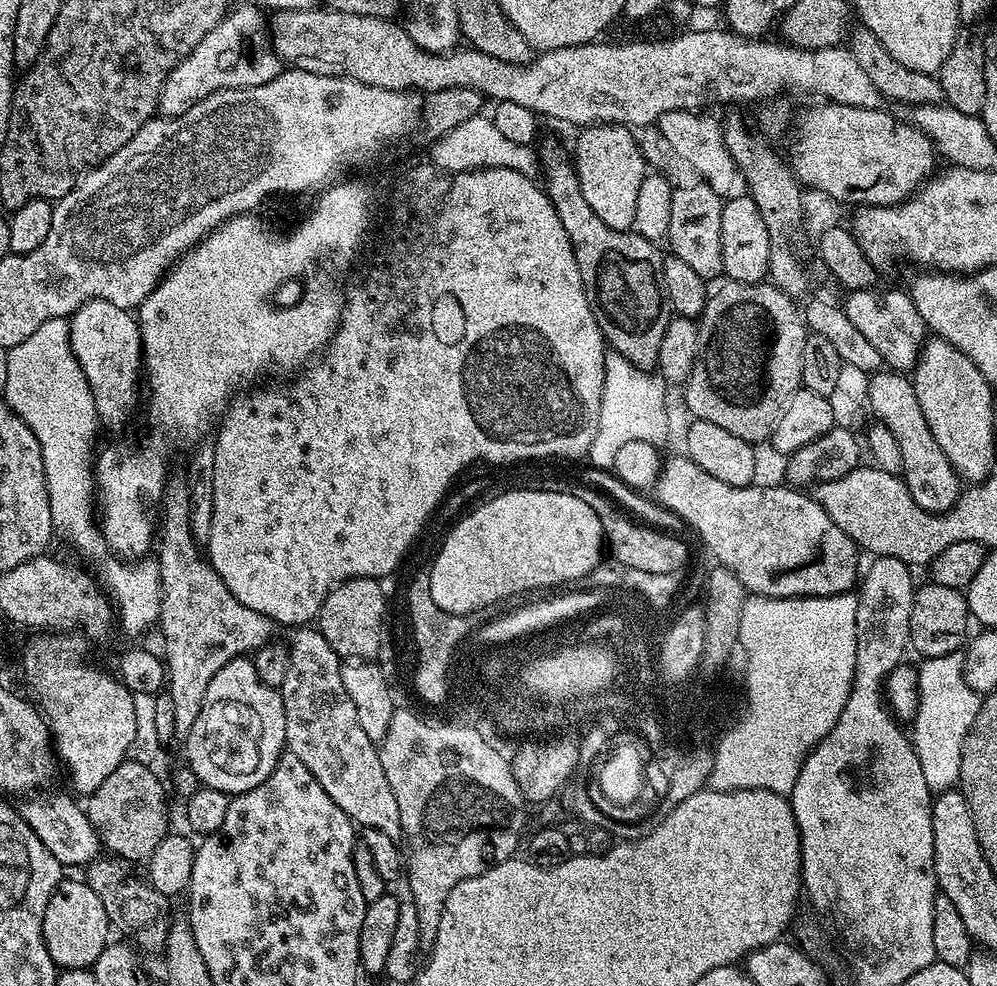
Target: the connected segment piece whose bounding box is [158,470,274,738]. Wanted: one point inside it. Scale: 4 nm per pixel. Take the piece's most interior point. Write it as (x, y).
(203, 626)

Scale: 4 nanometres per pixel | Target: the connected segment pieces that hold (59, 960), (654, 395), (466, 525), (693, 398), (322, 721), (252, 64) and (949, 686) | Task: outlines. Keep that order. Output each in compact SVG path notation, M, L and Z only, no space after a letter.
M61 879L60 885L50 894L50 902L46 902L46 914L42 918L42 934L46 942L46 950L55 962L57 969L87 968L96 963L98 954L110 943L110 925L106 910L102 910L102 902L94 890L90 890L87 879Z
M609 351L604 357L602 414L598 414L598 434L594 434L594 442L590 442L587 463L608 470L613 467L618 450L629 442L663 445L668 436L668 400L664 397L664 390L666 384L659 375L646 368L636 368L622 358L622 354Z
M532 489L509 491L501 496L493 495L487 506L461 515L456 528L449 530L440 553L431 561L433 573L429 590L430 594L434 594L434 602L442 610L459 616L483 613L488 605L515 592L552 588L555 584L568 584L571 580L583 581L590 570L600 563L606 548L604 531L598 514L586 502L569 492Z
M728 280L708 297L704 315L698 320L700 345L693 368L682 385L684 404L695 419L715 422L747 444L760 446L771 437L782 410L802 387L802 350L810 335L801 305L771 282L743 284Z
M304 626L287 641L288 665L286 678L278 689L284 713L286 714L286 738L284 743L287 751L294 754L318 778L318 786L334 798L336 805L352 819L353 825L361 829L373 828L382 830L382 834L394 837L401 835L400 819L398 818L398 801L394 798L394 790L390 790L390 782L386 782L386 770L382 770L380 753L377 745L370 738L366 738L362 725L358 722L358 710L354 710L354 702L350 702L350 694L346 694L346 686L342 686L340 673L341 657L322 638L322 634L315 627Z
M251 6L235 8L233 7L224 19L218 22L218 26L214 26L214 30L210 30L210 34L206 34L206 38L202 38L202 42L198 42L198 46L194 46L194 50L181 64L174 66L174 70L166 78L164 88L160 92L158 112L161 117L171 118L186 114L186 110L195 106L199 100L204 100L215 92L221 92L223 88L262 86L281 72L282 61L279 54L272 49L270 24L265 13Z
M951 652L945 656L929 656L918 668L920 701L915 720L910 724L910 739L922 762L926 786L934 794L957 787L962 766L962 746L970 726L980 709L981 697L966 686L963 655Z

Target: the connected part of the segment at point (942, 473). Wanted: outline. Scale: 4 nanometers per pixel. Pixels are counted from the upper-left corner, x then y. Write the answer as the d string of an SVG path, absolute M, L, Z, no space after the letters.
M881 370L878 372L871 373L867 377L868 380L868 402L866 398L867 407L870 409L872 407L872 412L876 415L875 419L879 421L879 423L884 424L887 430L890 430L891 434L894 434L894 439L898 442L898 447L902 452L902 466L904 467L902 473L902 479L904 484L910 490L910 494L914 498L914 502L918 502L918 506L922 506L922 510L926 510L927 512L945 512L946 510L950 510L954 506L954 502L957 498L960 497L962 491L962 481L959 476L957 476L956 471L954 470L954 466L950 466L950 462L946 458L946 454L942 450L942 446L938 446L938 442L934 442L934 434L930 434L930 426L926 426L926 414L922 414L922 406L918 406L918 398L914 394L914 386L912 385L911 379L907 375L901 374L899 372L894 372L891 370Z

